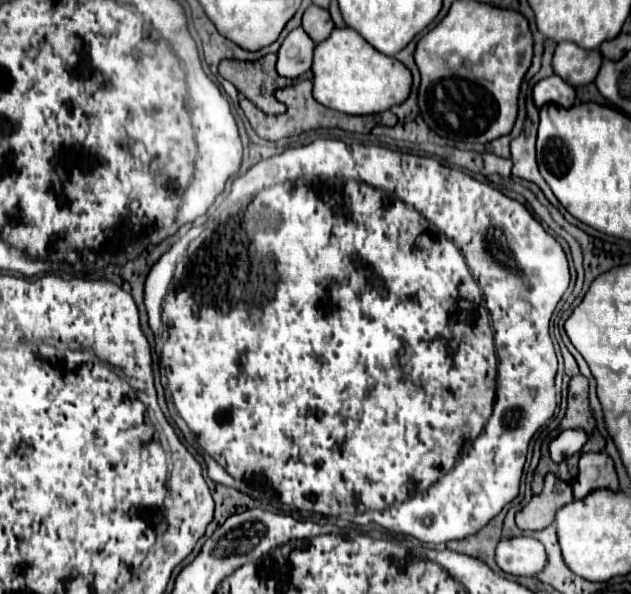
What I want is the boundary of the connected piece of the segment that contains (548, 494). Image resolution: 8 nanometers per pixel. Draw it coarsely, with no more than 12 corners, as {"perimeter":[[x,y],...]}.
{"perimeter":[[546,474],[542,494],[518,514],[520,530],[542,530],[574,500],[572,486]]}

